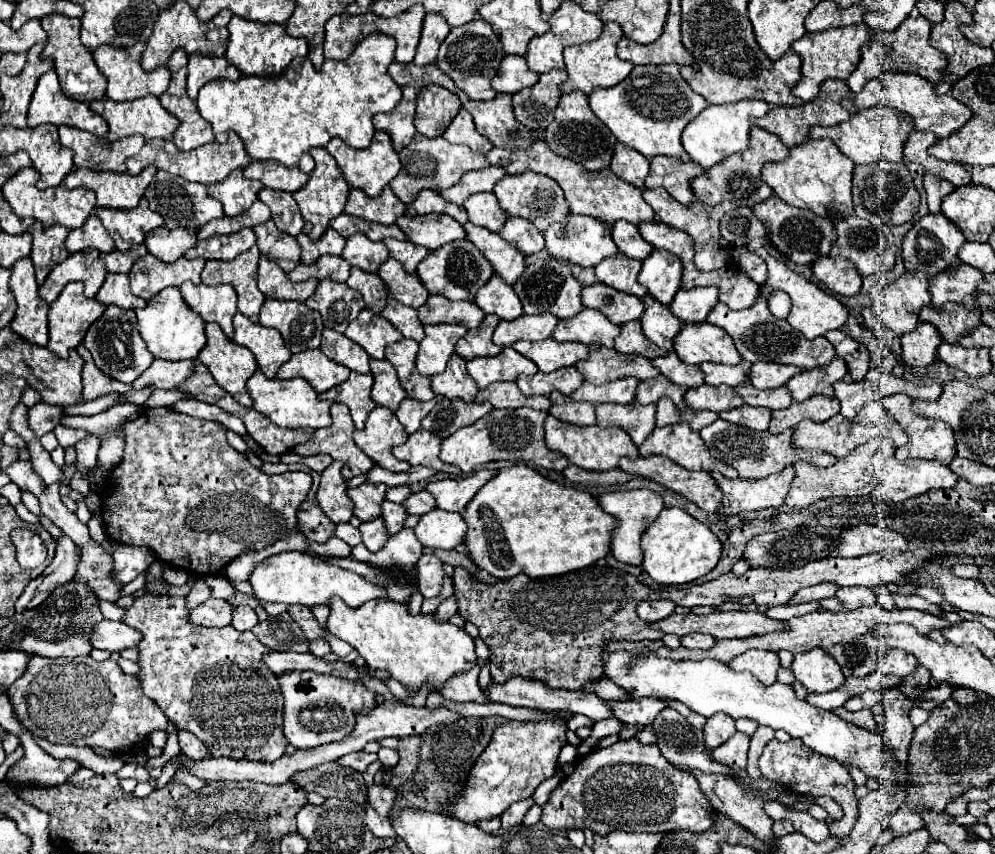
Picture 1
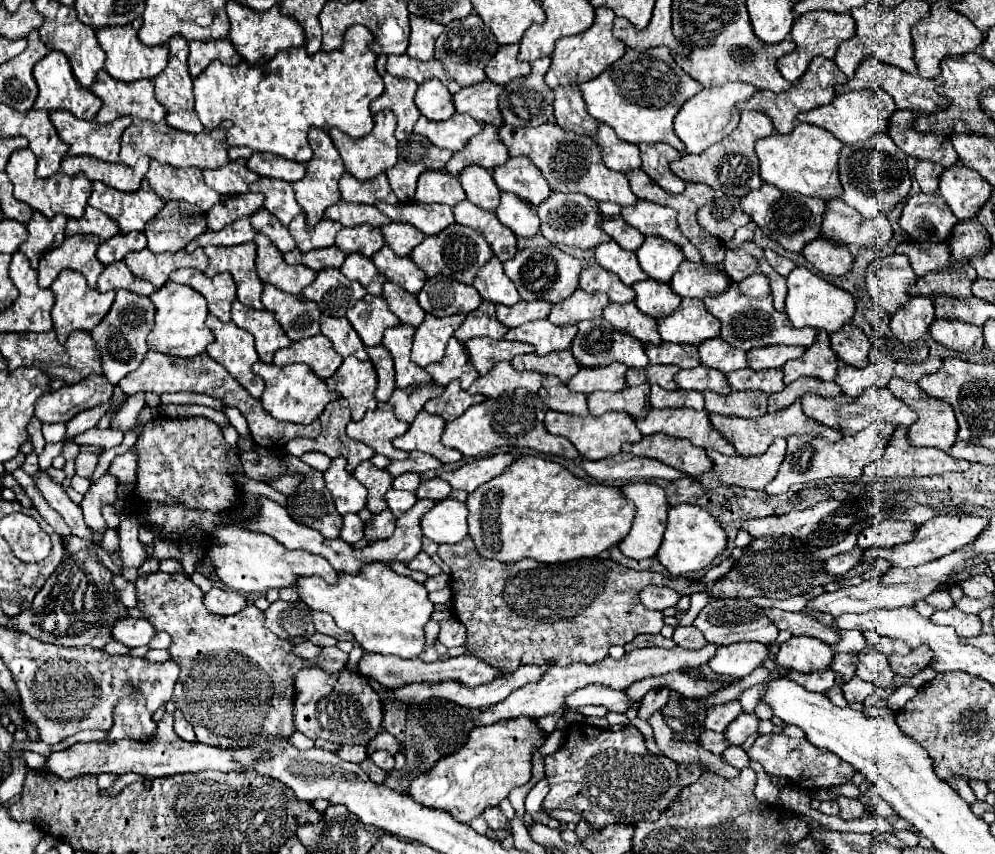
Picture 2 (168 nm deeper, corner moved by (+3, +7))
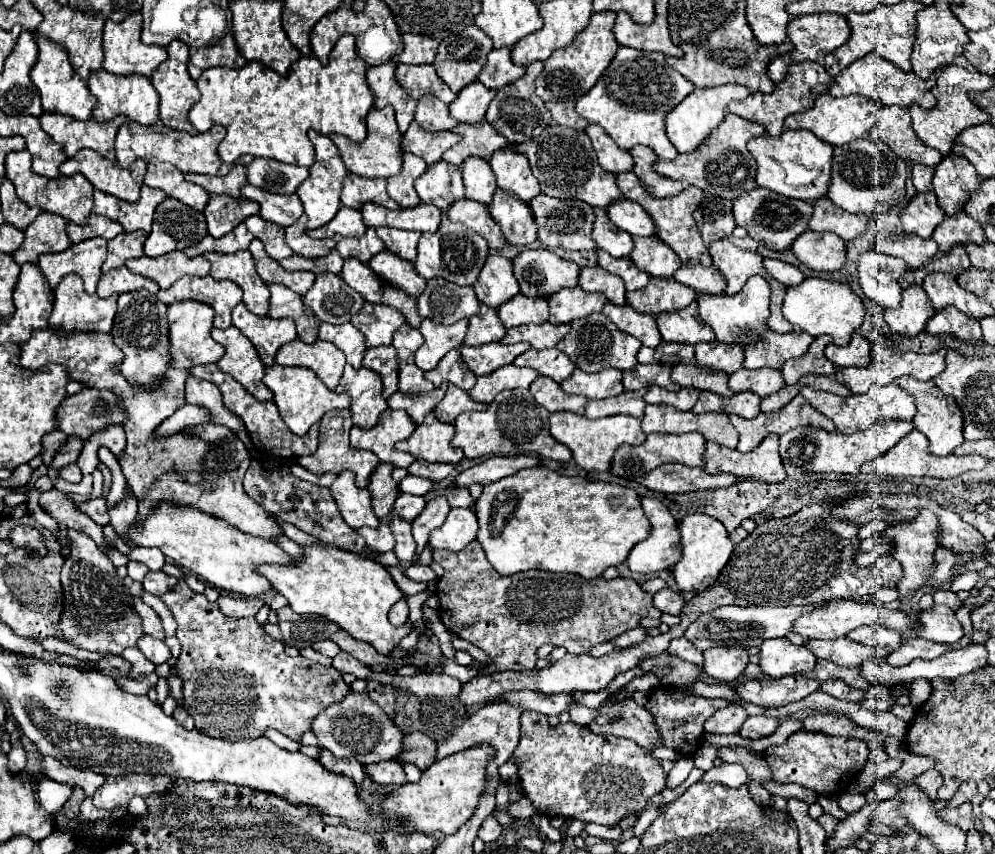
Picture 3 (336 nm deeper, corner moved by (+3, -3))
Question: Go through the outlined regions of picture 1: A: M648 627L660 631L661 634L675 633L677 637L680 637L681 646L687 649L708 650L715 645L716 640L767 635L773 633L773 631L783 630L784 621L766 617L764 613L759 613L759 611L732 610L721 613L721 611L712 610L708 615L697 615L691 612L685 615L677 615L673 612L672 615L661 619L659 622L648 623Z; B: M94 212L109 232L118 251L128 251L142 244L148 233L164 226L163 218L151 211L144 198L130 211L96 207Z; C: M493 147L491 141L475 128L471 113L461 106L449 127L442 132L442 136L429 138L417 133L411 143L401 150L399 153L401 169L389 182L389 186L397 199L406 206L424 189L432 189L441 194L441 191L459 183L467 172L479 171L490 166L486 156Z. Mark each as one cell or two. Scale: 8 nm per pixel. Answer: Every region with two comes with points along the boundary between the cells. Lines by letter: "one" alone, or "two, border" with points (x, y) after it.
A: two, border (680, 638), (689, 632), (698, 631), (710, 634), (716, 639)
B: one
C: two, border (441, 136), (449, 142), (463, 143), (473, 150), (486, 155)

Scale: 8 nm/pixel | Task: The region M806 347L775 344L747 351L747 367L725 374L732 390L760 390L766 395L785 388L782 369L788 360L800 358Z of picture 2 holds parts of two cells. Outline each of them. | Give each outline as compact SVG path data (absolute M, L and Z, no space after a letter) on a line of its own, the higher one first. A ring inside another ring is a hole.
M775 344L775 346L755 347L747 351L747 367L754 371L770 368L783 368L788 360L800 358L806 347Z
M746 367L725 374L732 390L760 390L766 395L781 392L785 388L783 373L780 368L754 371Z

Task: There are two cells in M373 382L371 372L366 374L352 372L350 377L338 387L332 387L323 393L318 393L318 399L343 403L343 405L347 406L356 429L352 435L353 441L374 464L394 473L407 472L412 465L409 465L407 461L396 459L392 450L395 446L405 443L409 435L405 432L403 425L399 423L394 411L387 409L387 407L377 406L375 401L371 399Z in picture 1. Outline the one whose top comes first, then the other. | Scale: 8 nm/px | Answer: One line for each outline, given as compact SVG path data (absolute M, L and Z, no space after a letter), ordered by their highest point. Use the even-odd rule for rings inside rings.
M371 372L354 373L338 387L332 387L323 393L318 393L318 399L343 403L350 411L356 430L363 430L365 422L372 409L377 405L371 399L374 379Z
M382 406L372 409L365 428L354 431L352 437L357 447L383 469L399 473L411 468L407 461L396 459L392 453L393 448L405 443L409 435L391 409Z

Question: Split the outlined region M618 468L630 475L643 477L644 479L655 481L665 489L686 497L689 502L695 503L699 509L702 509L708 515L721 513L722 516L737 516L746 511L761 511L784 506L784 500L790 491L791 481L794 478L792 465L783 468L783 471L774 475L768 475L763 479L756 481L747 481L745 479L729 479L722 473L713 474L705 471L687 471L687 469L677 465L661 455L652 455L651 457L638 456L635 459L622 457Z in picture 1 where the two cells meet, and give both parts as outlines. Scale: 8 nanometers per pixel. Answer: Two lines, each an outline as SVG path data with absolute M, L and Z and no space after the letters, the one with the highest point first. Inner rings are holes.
M652 455L651 457L638 456L635 459L622 457L618 468L630 475L655 481L655 483L659 483L665 489L669 489L673 493L681 495L681 497L686 497L689 502L695 503L699 509L702 509L708 515L718 515L718 513L721 513L721 509L723 508L722 492L719 486L715 484L710 473L706 473L705 471L687 471L687 469L671 461L671 459L667 459L667 457L661 455Z
M788 465L781 472L756 481L729 479L719 472L714 472L712 477L722 492L721 514L731 517L746 511L784 506L794 470L792 465Z

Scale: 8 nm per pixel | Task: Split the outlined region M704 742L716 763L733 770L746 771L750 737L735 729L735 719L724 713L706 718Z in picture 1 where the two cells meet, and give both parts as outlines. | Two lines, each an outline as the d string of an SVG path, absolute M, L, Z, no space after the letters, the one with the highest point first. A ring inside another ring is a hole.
M719 713L706 718L703 732L706 748L710 752L722 743L726 743L731 736L738 733L738 730L735 729L735 719L724 715L724 713Z
M738 732L726 743L710 751L710 756L716 763L726 765L733 770L746 771L749 748L750 737L743 732Z

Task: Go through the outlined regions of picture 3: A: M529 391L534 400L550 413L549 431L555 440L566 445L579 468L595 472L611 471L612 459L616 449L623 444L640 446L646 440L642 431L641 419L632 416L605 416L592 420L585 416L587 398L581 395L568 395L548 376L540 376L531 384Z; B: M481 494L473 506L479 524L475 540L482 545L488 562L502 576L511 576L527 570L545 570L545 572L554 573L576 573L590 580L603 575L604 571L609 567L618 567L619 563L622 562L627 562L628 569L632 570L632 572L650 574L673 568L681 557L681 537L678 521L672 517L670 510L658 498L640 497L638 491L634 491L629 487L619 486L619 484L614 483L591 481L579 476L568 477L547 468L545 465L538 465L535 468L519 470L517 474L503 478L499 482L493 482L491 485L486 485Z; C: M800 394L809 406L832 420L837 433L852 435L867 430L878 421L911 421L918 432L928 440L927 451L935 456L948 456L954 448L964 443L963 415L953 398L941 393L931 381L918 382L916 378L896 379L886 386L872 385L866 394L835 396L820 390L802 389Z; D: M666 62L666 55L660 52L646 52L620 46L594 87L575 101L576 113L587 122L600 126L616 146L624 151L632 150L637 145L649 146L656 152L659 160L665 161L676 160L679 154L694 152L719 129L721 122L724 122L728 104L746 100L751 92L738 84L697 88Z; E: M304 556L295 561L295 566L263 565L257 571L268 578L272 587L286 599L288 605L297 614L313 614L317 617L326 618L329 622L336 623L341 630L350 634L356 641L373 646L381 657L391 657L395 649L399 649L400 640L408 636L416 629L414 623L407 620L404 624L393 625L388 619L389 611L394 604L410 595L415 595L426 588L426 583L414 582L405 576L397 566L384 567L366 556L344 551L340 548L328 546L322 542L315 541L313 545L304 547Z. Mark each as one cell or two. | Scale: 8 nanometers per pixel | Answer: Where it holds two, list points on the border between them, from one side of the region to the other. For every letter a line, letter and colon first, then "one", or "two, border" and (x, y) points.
A: two, border (550, 414), (553, 411), (572, 411), (576, 414), (584, 415)
B: two, border (641, 497), (641, 509), (649, 522), (650, 531), (631, 548), (625, 561)
C: two, border (895, 382), (913, 398), (916, 413), (911, 421)
D: two, border (696, 88), (665, 117), (665, 134), (679, 153)
E: two, border (387, 568), (387, 572), (395, 585), (405, 596)

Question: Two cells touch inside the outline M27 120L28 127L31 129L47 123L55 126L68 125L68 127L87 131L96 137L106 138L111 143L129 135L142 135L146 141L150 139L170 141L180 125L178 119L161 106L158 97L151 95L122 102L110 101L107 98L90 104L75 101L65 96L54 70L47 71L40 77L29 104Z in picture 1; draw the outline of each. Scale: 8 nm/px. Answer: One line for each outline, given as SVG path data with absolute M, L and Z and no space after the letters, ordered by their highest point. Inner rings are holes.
M54 70L47 71L47 73L44 73L43 76L40 77L29 104L27 120L28 127L31 129L47 123L55 126L68 125L68 127L87 131L100 138L106 138L107 132L109 131L107 122L105 122L100 115L96 115L95 112L89 108L89 104L81 103L65 96L61 89L58 75Z
M147 95L142 99L134 99L134 101L122 102L110 101L110 99L104 98L101 101L93 101L89 104L89 108L107 122L109 131L106 139L111 143L119 141L122 137L129 137L129 135L142 135L146 141L150 139L170 141L180 125L178 119L161 106L158 97L151 95Z

